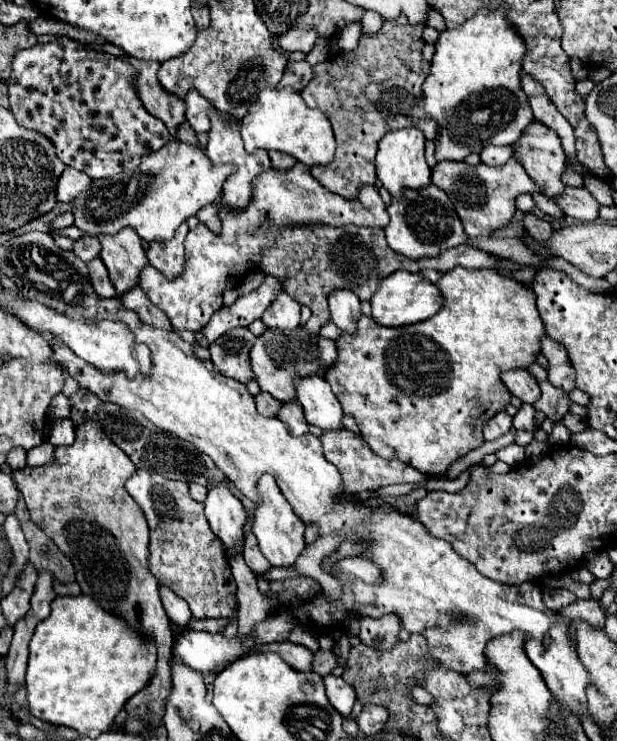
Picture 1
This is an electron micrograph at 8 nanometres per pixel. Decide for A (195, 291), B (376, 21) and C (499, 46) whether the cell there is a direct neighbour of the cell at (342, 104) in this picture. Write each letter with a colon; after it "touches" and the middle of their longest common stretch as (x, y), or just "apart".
A: touches (335, 192)
B: touches (376, 31)
C: touches (423, 102)

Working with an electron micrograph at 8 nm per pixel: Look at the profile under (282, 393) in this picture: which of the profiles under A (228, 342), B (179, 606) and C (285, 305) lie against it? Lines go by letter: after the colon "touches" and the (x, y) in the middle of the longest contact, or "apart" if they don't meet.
A: touches (249, 358)
B: apart
C: touches (283, 329)

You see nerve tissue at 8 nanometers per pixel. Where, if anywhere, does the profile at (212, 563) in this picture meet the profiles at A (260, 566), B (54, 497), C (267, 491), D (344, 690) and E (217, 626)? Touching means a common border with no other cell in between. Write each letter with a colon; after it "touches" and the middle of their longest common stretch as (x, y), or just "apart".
A: apart
B: touches (146, 522)
C: apart
D: apart
E: touches (211, 618)

